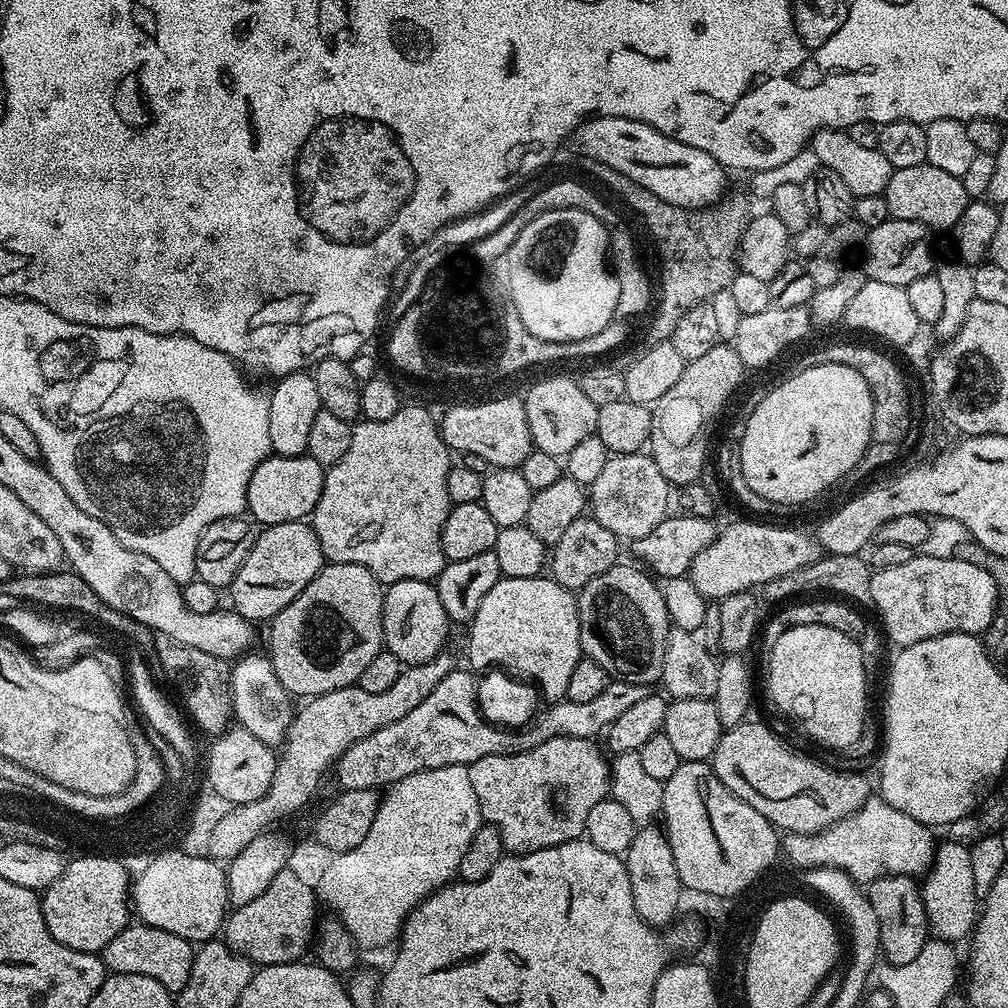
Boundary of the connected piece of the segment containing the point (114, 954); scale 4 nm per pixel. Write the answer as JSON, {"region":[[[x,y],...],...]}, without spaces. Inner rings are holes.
{"region":[[[132,922],[105,946],[102,959],[109,973],[142,974],[154,978],[154,982],[162,982],[168,992],[178,994],[192,973],[193,955],[193,941],[178,938],[178,934],[170,934],[170,930],[158,930],[158,926]]]}

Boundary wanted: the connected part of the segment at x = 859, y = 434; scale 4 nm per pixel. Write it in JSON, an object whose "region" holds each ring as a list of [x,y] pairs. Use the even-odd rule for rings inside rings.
{"region":[[[810,364],[799,370],[801,372],[796,372],[789,380],[782,381],[777,388],[772,386],[767,389],[762,402],[759,402],[757,408],[750,413],[749,420],[746,422],[745,434],[741,438],[742,474],[745,475],[750,490],[754,490],[754,494],[766,498],[769,505],[772,506],[776,506],[776,504],[804,504],[807,500],[814,499],[819,492],[826,491],[835,480],[842,479],[846,474],[848,476],[863,457],[868,445],[873,443],[872,415],[874,414],[874,406],[872,405],[872,395],[870,394],[870,386],[866,386],[866,378],[862,378],[862,374],[858,374],[858,370],[850,370],[850,366],[842,366],[841,364]]]}

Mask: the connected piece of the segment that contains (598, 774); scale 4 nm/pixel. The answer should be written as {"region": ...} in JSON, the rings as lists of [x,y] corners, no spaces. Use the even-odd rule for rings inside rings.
{"region":[[[559,736],[525,752],[478,758],[478,762],[467,765],[470,786],[474,786],[474,794],[478,797],[480,819],[487,827],[496,828],[505,853],[537,852],[585,835],[590,810],[609,795],[610,764],[604,761],[605,753],[600,753],[594,745],[592,740]]]}

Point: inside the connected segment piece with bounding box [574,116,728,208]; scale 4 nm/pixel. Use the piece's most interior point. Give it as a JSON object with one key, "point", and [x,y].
{"point":[683,175]}

